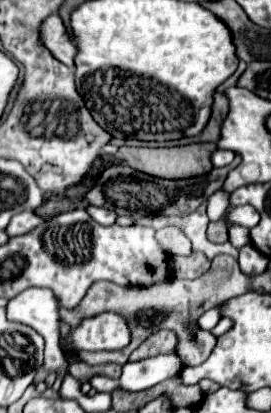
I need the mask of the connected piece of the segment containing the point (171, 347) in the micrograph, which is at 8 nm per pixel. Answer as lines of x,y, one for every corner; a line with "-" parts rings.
159,331
155,335
151,335
141,347
137,347
129,361
137,361
137,359
145,359
145,357
153,357
153,355
159,355
159,353
173,353
175,351
175,335
169,333
169,331

